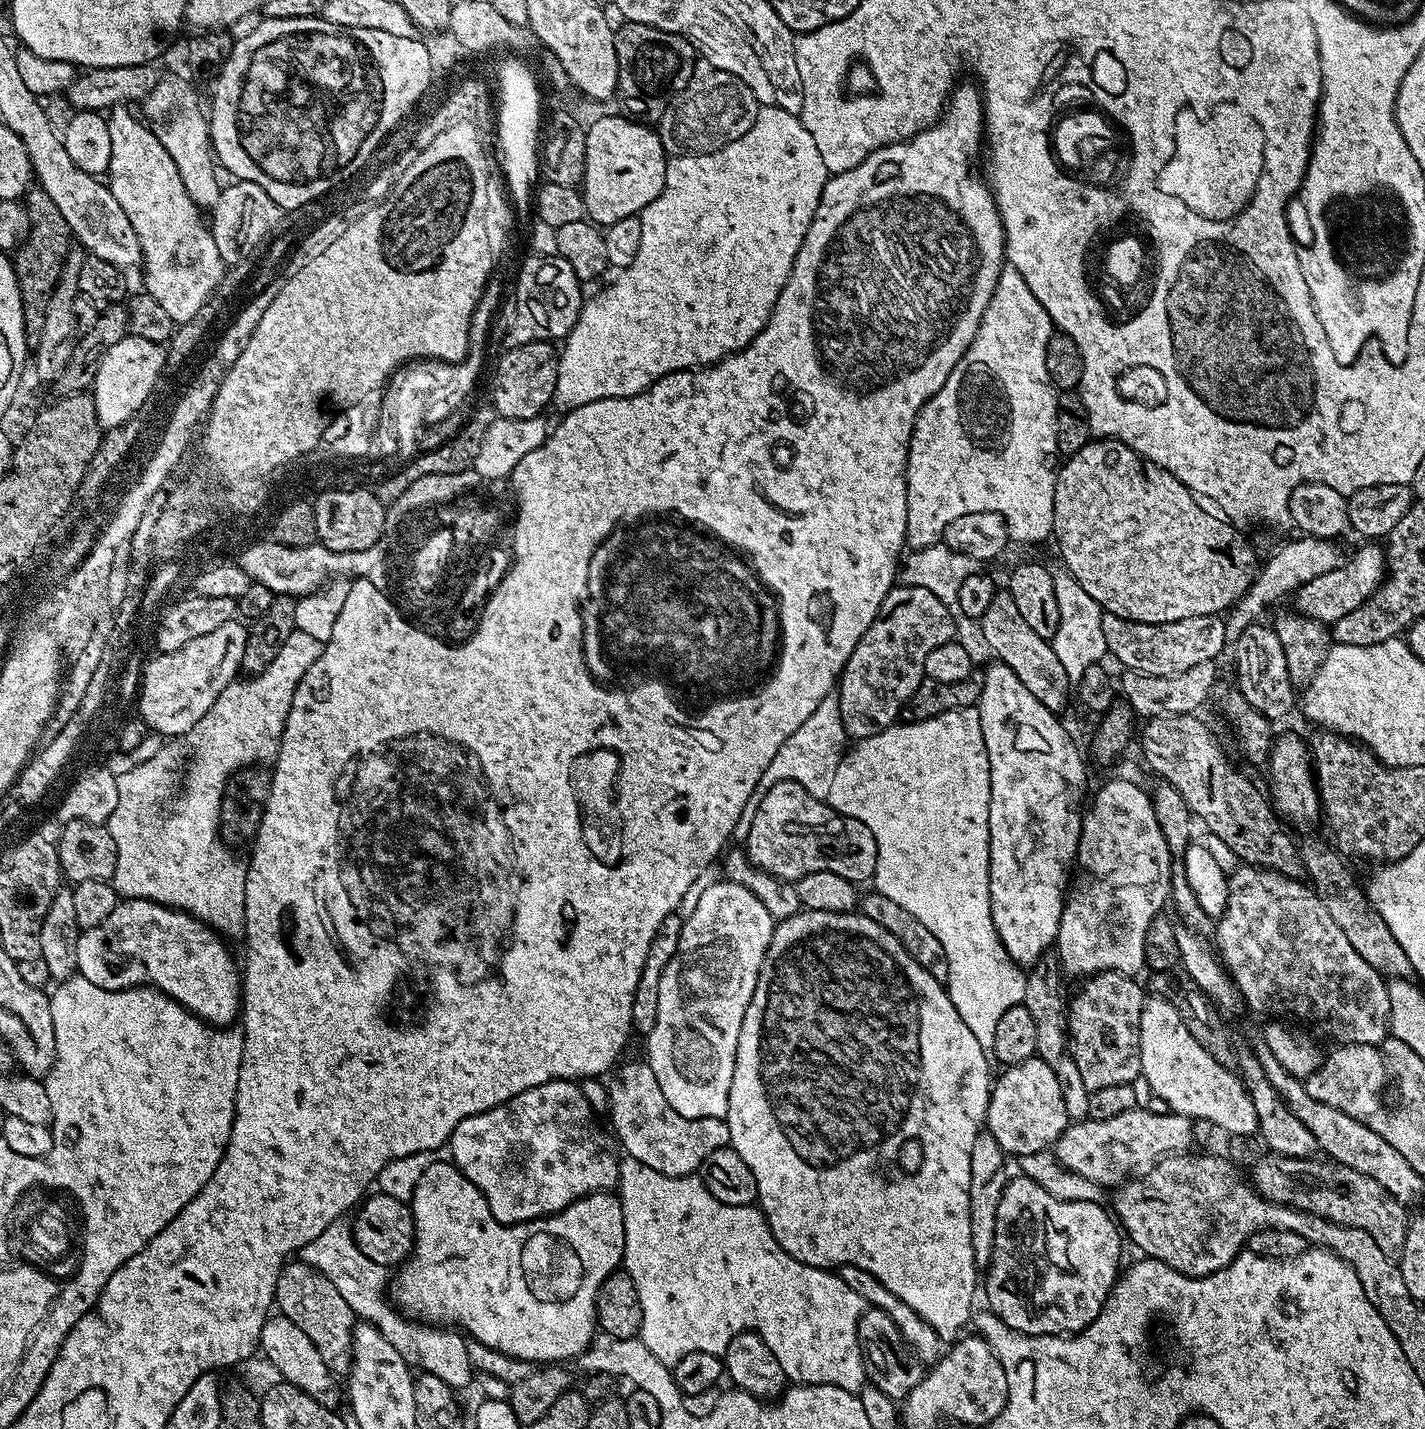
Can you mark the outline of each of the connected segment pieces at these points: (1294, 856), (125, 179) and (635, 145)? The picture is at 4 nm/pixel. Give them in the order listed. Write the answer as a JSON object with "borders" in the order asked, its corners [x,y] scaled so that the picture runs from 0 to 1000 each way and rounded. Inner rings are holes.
{"borders":[[[[821,500],[820,501],[810,501],[802,505],[803,510],[799,510],[799,521],[803,526],[803,532],[814,542],[816,548],[827,553],[829,561],[836,568],[840,575],[846,577],[847,582],[854,584],[860,589],[870,603],[882,607],[891,607],[902,614],[913,615],[915,613],[915,604],[912,600],[912,591],[900,579],[902,577],[897,573],[897,569],[891,562],[891,558],[881,552],[879,546],[875,546],[863,533],[859,530],[856,521],[850,511],[841,504],[839,500]]],[[[83,73],[75,79],[74,83],[77,91],[77,116],[74,121],[74,128],[79,132],[80,139],[83,139],[83,144],[88,147],[88,153],[94,158],[94,164],[97,164],[97,169],[100,172],[100,201],[119,220],[124,227],[129,227],[139,220],[144,214],[148,206],[156,195],[159,185],[156,178],[153,178],[153,172],[150,172],[150,167],[147,157],[142,152],[142,146],[131,136],[131,130],[128,130],[128,125],[125,122],[125,116],[122,116],[122,111],[116,108],[116,102],[111,99],[106,89],[98,80],[93,81],[90,73]]],[[[421,81],[411,90],[408,136],[412,150],[421,158],[448,151],[451,146],[465,136],[465,130],[467,127],[469,110],[466,109],[466,101],[462,94],[454,90],[452,87],[454,86],[438,81]]]]}

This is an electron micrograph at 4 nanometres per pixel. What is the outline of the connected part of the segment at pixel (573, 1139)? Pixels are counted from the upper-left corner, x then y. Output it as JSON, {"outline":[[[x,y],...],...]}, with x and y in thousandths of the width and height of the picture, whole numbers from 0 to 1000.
{"outline":[[[387,756],[380,760],[366,763],[366,766],[354,773],[321,785],[316,798],[316,814],[335,830],[344,844],[344,850],[347,850],[349,855],[366,857],[387,851],[409,837],[432,832],[435,828],[436,810],[432,809],[432,803],[429,804],[427,801],[427,793],[424,793],[418,784],[420,784],[419,779],[416,778],[414,771],[411,771],[406,758]]]}

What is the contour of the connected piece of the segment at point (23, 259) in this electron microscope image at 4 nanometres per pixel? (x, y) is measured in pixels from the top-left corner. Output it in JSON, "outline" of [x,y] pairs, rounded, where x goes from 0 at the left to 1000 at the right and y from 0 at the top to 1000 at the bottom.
{"outline":[[[27,130],[20,131],[15,142],[21,153],[21,160],[16,171],[11,174],[10,187],[15,209],[17,234],[20,241],[25,242],[29,234],[29,227],[32,226],[32,216],[35,214],[35,209],[41,200],[44,186],[46,183],[48,175],[52,172],[52,166],[46,158],[46,153],[44,153],[44,147],[38,144],[38,141],[35,136],[32,136],[32,133]]]}

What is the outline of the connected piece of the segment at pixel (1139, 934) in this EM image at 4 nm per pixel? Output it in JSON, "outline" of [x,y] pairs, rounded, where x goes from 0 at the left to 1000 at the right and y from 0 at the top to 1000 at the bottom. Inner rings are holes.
{"outline":[[[782,544],[778,549],[775,549],[769,554],[769,558],[763,563],[762,568],[759,571],[758,578],[758,589],[755,596],[755,605],[761,611],[758,613],[758,617],[754,617],[754,620],[750,621],[748,632],[745,637],[745,645],[741,654],[740,666],[744,670],[744,677],[747,678],[750,684],[758,683],[763,684],[768,683],[770,680],[787,680],[789,683],[796,684],[797,679],[803,677],[803,666],[804,665],[804,651],[807,649],[807,645],[810,645],[811,641],[818,638],[818,633],[821,630],[821,622],[822,620],[822,609],[824,607],[824,598],[818,592],[818,586],[813,578],[813,574],[810,572],[808,566],[808,558],[805,554],[802,554],[800,549],[796,549],[788,544]]]}

